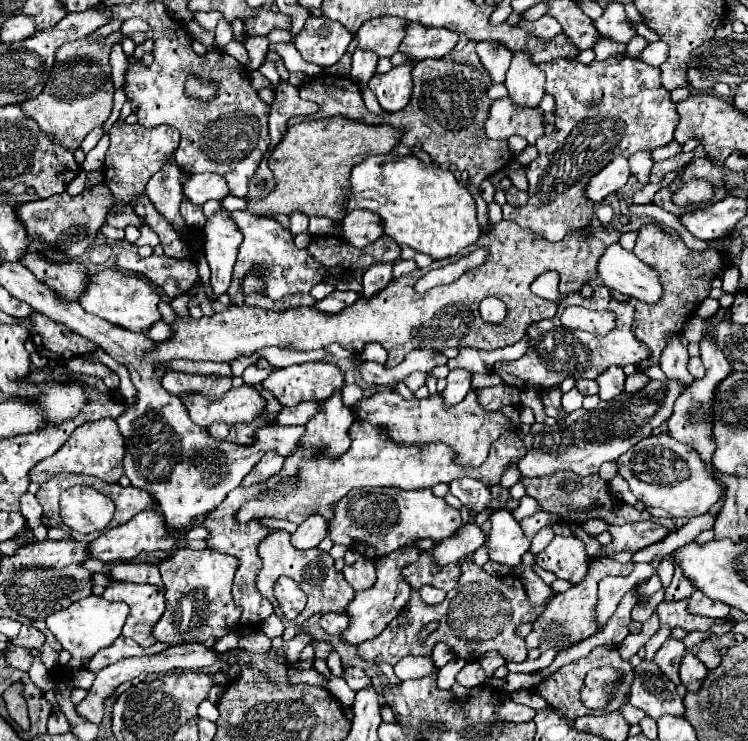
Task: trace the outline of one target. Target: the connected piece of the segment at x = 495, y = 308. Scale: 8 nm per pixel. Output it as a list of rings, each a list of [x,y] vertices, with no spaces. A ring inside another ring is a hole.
[[[485,298],[481,302],[481,318],[489,324],[501,324],[501,320],[507,316],[507,308],[501,300],[497,298]]]

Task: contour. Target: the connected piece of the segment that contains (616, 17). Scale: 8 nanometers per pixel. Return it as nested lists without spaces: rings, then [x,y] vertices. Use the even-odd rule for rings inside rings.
[[[609,2],[603,16],[599,20],[595,20],[595,28],[599,30],[599,34],[603,38],[609,38],[609,40],[615,40],[621,44],[629,44],[631,38],[637,34],[623,10],[623,4],[619,4],[619,2]]]

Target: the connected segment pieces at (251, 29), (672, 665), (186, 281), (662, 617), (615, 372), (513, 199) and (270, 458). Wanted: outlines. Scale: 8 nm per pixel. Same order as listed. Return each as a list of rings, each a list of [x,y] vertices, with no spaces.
[[[261,10],[257,16],[245,20],[245,34],[247,36],[267,36],[269,30],[283,28],[289,30],[289,16],[281,12]]]
[[[667,638],[665,644],[661,646],[661,650],[657,650],[655,654],[655,664],[661,668],[661,672],[671,678],[675,685],[681,683],[679,676],[679,662],[685,654],[685,646],[681,640],[673,640],[673,638]]]
[[[123,250],[117,254],[115,264],[121,270],[131,270],[143,274],[153,284],[157,284],[169,298],[177,298],[187,294],[189,288],[199,280],[197,264],[191,258],[169,258],[169,256],[155,256],[141,258],[135,250]]]
[[[679,600],[679,602],[659,602],[657,604],[657,614],[659,614],[659,622],[667,624],[671,628],[679,626],[685,632],[709,632],[713,624],[722,624],[727,619],[705,618],[705,616],[695,616],[687,612],[687,600]]]
[[[611,366],[605,372],[601,372],[597,376],[597,384],[599,384],[599,398],[601,400],[609,400],[615,398],[617,394],[623,392],[623,382],[625,382],[625,374],[619,366]]]
[[[515,186],[509,188],[505,194],[507,194],[507,204],[511,204],[511,206],[523,206],[523,204],[527,204],[527,194],[517,190]]]
[[[265,452],[265,456],[253,466],[253,470],[243,478],[243,486],[251,486],[251,484],[259,484],[265,482],[267,478],[275,476],[281,468],[283,468],[285,458],[279,456],[277,452]]]

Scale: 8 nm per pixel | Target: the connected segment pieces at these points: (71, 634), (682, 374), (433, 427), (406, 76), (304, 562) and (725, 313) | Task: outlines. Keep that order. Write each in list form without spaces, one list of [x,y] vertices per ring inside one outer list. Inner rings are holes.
[[[91,594],[81,602],[73,602],[69,608],[63,608],[47,616],[47,628],[55,634],[61,646],[71,654],[67,670],[77,672],[85,662],[89,662],[89,658],[93,658],[95,652],[99,652],[105,646],[111,646],[121,636],[127,616],[129,616],[129,606],[125,606],[125,602],[109,602],[103,596]]]
[[[681,336],[669,338],[669,346],[665,346],[665,350],[661,354],[661,362],[659,362],[665,376],[669,380],[683,382],[685,388],[689,388],[693,384],[693,380],[695,380],[691,376],[691,372],[687,370],[687,360],[689,360],[687,344],[689,342],[685,342],[685,338],[681,338]]]
[[[381,390],[369,398],[361,398],[351,406],[355,420],[371,422],[387,432],[387,438],[403,446],[423,446],[431,442],[443,442],[453,448],[453,462],[459,466],[481,466],[487,458],[489,446],[503,434],[503,430],[513,430],[519,426],[519,408],[507,406],[499,412],[487,412],[477,400],[477,392],[469,390],[463,402],[453,406],[453,410],[441,410],[441,394],[431,398],[403,400],[397,392]]]
[[[411,64],[395,66],[385,74],[377,74],[369,80],[369,90],[377,96],[379,104],[387,112],[403,110],[409,104],[413,82],[411,82]]]
[[[273,528],[269,530],[269,534],[261,540],[259,544],[259,556],[261,556],[261,562],[263,562],[263,568],[255,580],[255,586],[257,590],[261,592],[261,596],[265,596],[267,600],[275,602],[273,598],[273,582],[279,578],[279,576],[289,576],[293,578],[299,588],[307,594],[307,606],[305,610],[295,618],[295,624],[301,624],[305,622],[311,614],[315,612],[337,612],[337,614],[345,614],[345,608],[349,606],[349,602],[353,600],[355,596],[355,590],[349,586],[349,582],[345,582],[343,574],[335,572],[333,568],[333,558],[331,554],[319,550],[319,548],[311,548],[311,550],[297,550],[293,544],[291,544],[291,534],[287,530],[279,530],[279,528]]]
[[[719,308],[713,316],[705,318],[705,324],[707,326],[715,326],[719,322],[731,322],[731,314],[729,314],[729,308]]]

